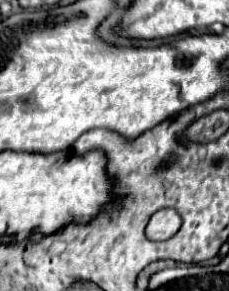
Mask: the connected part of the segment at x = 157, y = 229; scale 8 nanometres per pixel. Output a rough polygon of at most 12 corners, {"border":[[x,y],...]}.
{"border":[[174,209],[150,217],[146,237],[164,241],[175,235],[182,219]]}

